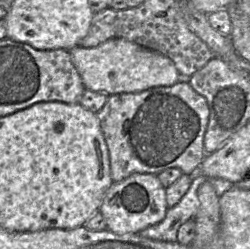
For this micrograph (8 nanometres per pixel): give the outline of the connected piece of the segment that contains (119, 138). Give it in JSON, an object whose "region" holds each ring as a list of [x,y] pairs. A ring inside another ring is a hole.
{"region":[[[188,82],[173,86],[154,87],[138,93],[120,93],[108,96],[103,108],[96,113],[108,147],[113,182],[119,182],[134,173],[158,175],[169,168],[178,168],[193,177],[206,157],[204,136],[209,122],[206,99],[195,92]]]}

